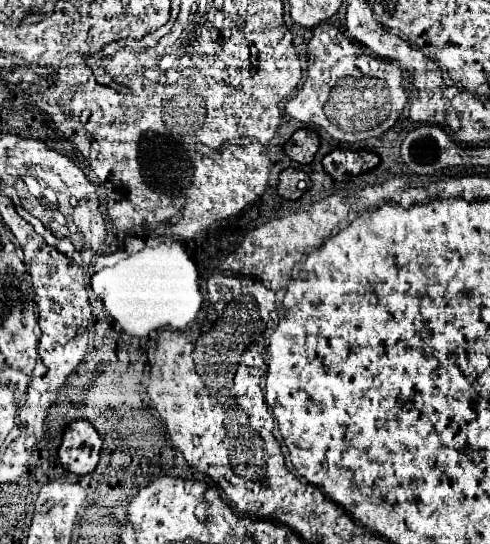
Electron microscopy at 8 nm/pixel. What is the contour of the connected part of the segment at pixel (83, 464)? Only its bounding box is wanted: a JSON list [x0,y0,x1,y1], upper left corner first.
[58,420,102,474]

